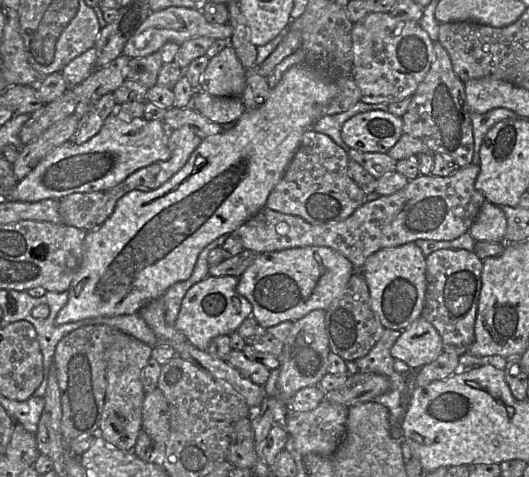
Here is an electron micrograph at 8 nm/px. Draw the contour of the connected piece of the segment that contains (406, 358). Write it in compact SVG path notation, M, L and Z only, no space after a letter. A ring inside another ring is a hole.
M422 317L401 332L390 350L395 360L404 362L412 371L435 361L442 352L440 334Z

